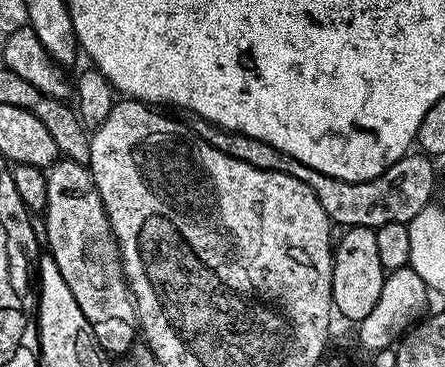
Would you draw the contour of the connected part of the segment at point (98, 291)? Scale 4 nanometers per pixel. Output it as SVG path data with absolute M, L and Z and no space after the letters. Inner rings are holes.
M61 159L48 166L47 172L45 173L45 208L43 210L43 216L45 216L45 237L43 233L43 241L45 239L46 243L49 244L49 249L47 249L48 256L53 259L53 269L55 273L58 273L56 276L63 283L67 283L71 295L75 295L75 303L79 303L79 311L83 311L83 315L93 323L104 322L106 319L121 319L132 322L135 317L133 294L130 293L129 285L125 282L125 272L121 270L121 254L117 252L117 246L113 239L113 229L109 226L107 211L103 207L101 197L97 194L93 176L90 175L88 168L82 162Z

